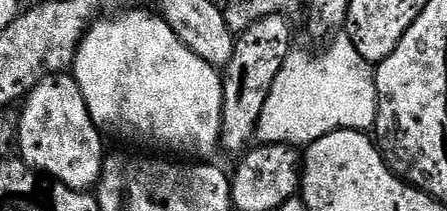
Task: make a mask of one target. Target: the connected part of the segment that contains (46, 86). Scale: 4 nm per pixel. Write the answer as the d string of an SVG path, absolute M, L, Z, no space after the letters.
M64 72L53 73L40 79L40 83L36 83L33 91L26 94L20 108L22 108L22 114L18 117L18 149L22 152L19 153L21 160L39 174L53 179L57 184L79 191L93 190L102 177L104 137L94 120L88 115L84 95L74 82L73 76L69 72Z

